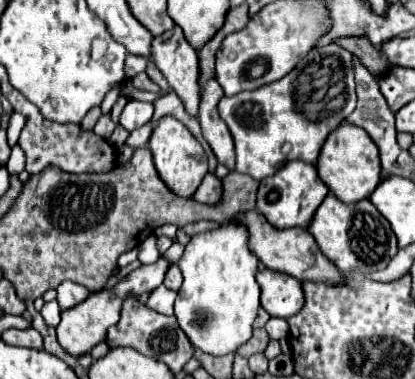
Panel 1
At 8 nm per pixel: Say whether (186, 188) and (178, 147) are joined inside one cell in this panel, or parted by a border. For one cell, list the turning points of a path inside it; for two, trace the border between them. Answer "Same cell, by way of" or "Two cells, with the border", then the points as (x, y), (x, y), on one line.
Same cell, by way of (179, 168)

